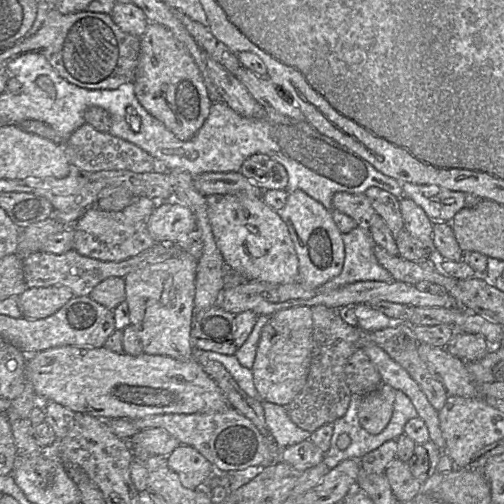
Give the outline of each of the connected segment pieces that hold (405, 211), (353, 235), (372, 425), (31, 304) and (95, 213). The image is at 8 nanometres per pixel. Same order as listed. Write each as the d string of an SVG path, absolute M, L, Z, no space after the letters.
M403 196L399 198L400 212L404 222L404 229L409 232L415 242L419 242L422 247L433 250L433 222L426 213L413 200Z
M356 227L342 234L345 258L339 275L318 287L318 292L329 292L343 285L358 281L391 283L392 275L383 268L374 255L376 245L369 229Z
M382 383L375 391L361 397L358 418L368 433L377 435L388 425L394 410L395 391L392 386Z
M66 286L27 288L19 295L19 309L24 318L44 319L55 314L73 297L73 292Z
M136 197L121 211L104 211L97 206L86 209L73 224L73 250L101 261L120 262L137 256L156 244L148 232L148 220L157 204L148 197Z

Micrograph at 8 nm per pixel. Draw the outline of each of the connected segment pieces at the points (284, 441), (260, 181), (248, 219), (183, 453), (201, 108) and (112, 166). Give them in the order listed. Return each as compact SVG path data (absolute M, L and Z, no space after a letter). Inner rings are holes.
M262 401L262 406L269 434L281 451L288 446L310 439L312 433L298 427L288 416L284 406L267 401Z
M255 153L241 165L240 173L261 190L283 190L287 172L283 165L265 154Z
M209 196L207 213L216 245L233 270L248 281L288 284L298 280L298 259L287 225L261 197Z
M179 445L169 456L168 465L189 489L204 489L215 474L212 464L195 448Z
M148 23L140 37L140 54L134 92L139 103L179 140L190 140L207 119L212 102L192 56L168 28Z
M85 123L72 133L65 142L65 150L72 165L88 172L107 170L129 170L135 173L145 173L157 170L156 160L138 146L111 135L100 132Z

